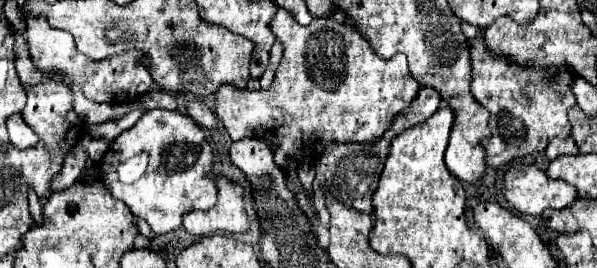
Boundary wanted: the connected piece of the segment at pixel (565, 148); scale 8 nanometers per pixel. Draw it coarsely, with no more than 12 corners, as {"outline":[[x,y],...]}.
{"outline":[[552,139],[546,157],[552,161],[560,155],[576,155],[576,143]]}

